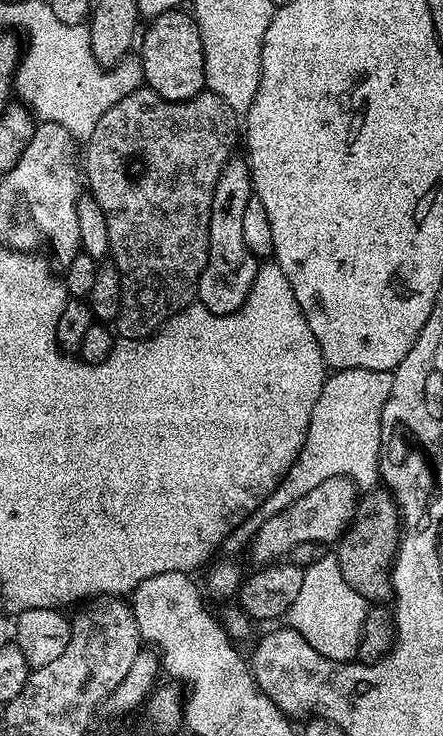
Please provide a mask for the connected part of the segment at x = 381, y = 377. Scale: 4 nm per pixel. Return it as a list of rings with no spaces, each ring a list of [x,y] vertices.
[[[341,368],[333,371],[327,377],[322,386],[322,394],[318,394],[318,402],[314,402],[314,410],[310,414],[310,426],[306,430],[306,442],[300,451],[300,457],[290,466],[288,473],[278,482],[274,494],[250,514],[247,523],[253,529],[260,528],[264,520],[274,518],[274,514],[282,514],[290,506],[294,506],[300,498],[305,497],[310,490],[316,490],[322,482],[330,478],[344,476],[352,481],[360,490],[371,490],[377,487],[380,480],[380,423],[382,422],[382,410],[386,406],[386,398],[390,398],[390,386],[392,385],[392,372],[382,370],[346,370]]]

